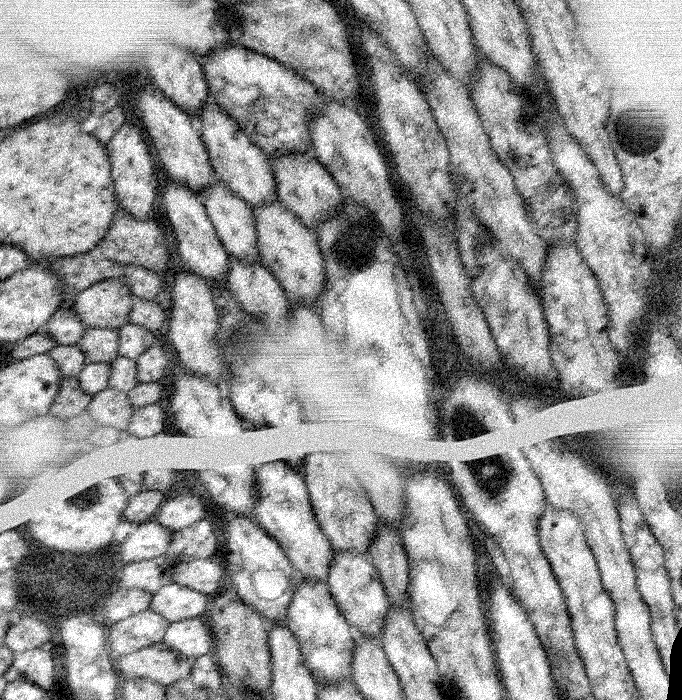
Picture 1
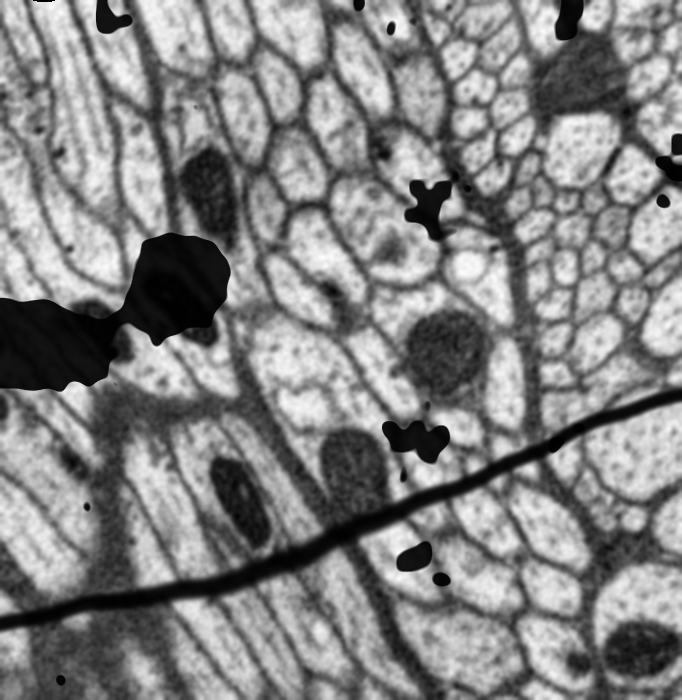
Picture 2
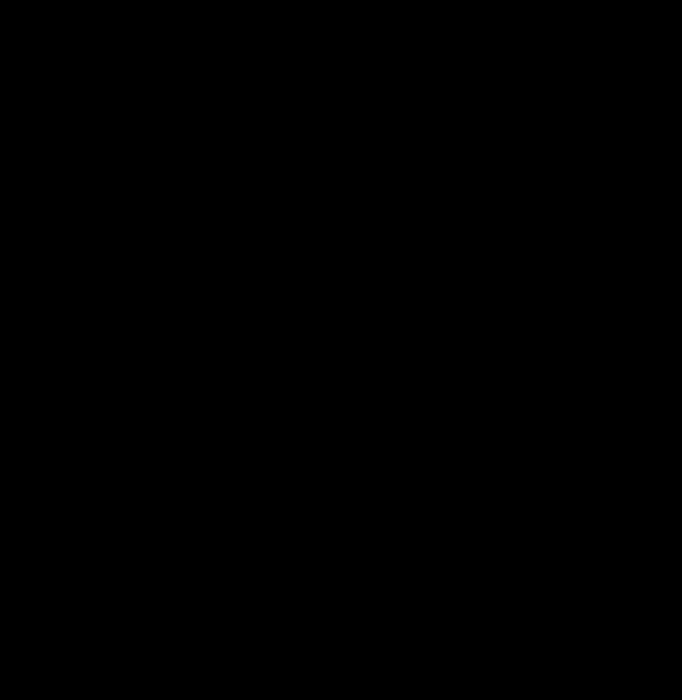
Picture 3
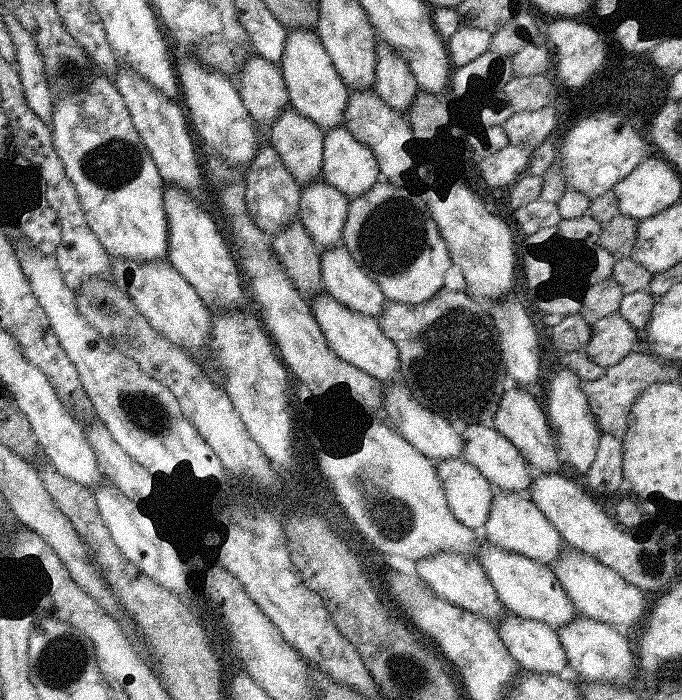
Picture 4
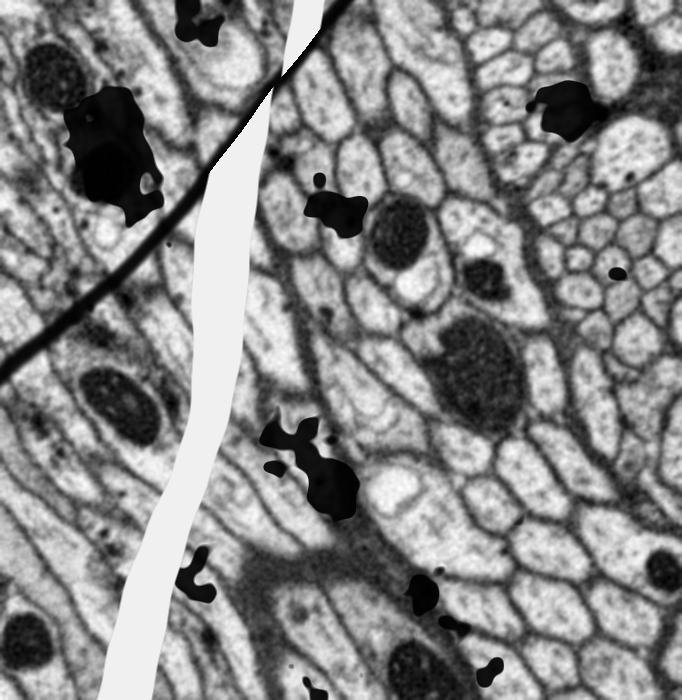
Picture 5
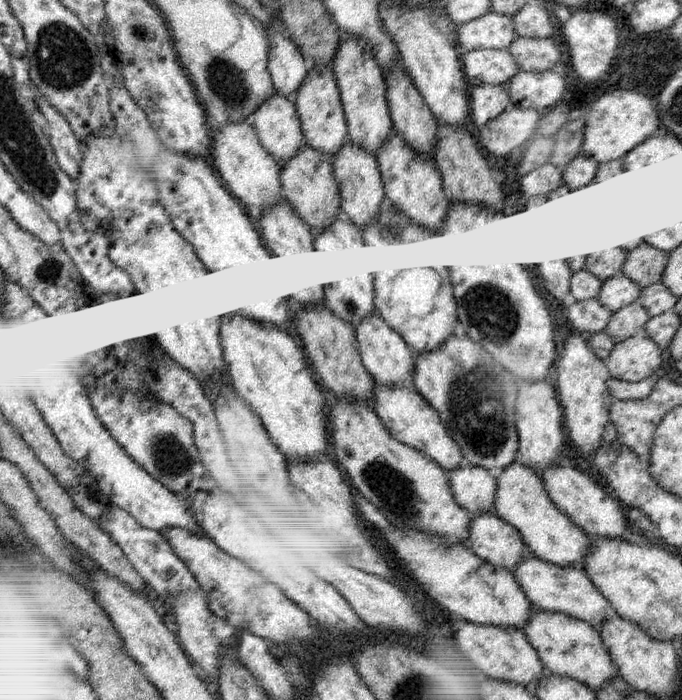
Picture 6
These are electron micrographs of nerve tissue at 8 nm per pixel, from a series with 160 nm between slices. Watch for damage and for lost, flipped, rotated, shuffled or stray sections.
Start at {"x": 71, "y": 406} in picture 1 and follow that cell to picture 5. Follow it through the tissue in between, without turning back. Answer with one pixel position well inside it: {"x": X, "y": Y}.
{"x": 636, "y": 235}

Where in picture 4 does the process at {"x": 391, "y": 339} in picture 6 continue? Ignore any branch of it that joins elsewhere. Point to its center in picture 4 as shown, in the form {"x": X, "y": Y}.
{"x": 349, "y": 285}

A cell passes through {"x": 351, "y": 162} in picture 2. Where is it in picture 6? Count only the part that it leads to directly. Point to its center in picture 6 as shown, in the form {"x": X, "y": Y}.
{"x": 361, "y": 188}

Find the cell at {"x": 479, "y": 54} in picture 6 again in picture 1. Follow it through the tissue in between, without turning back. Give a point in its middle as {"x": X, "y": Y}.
{"x": 203, "y": 575}

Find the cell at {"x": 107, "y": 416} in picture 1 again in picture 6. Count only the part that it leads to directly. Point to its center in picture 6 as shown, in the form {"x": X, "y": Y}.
{"x": 606, "y": 262}

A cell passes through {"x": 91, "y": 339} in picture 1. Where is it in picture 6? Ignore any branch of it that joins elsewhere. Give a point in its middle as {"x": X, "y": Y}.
{"x": 629, "y": 323}

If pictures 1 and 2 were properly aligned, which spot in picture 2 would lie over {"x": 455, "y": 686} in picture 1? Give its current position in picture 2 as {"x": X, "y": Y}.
{"x": 181, "y": 62}

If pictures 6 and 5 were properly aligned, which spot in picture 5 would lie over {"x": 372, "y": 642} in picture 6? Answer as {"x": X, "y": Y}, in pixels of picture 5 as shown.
{"x": 375, "y": 625}

